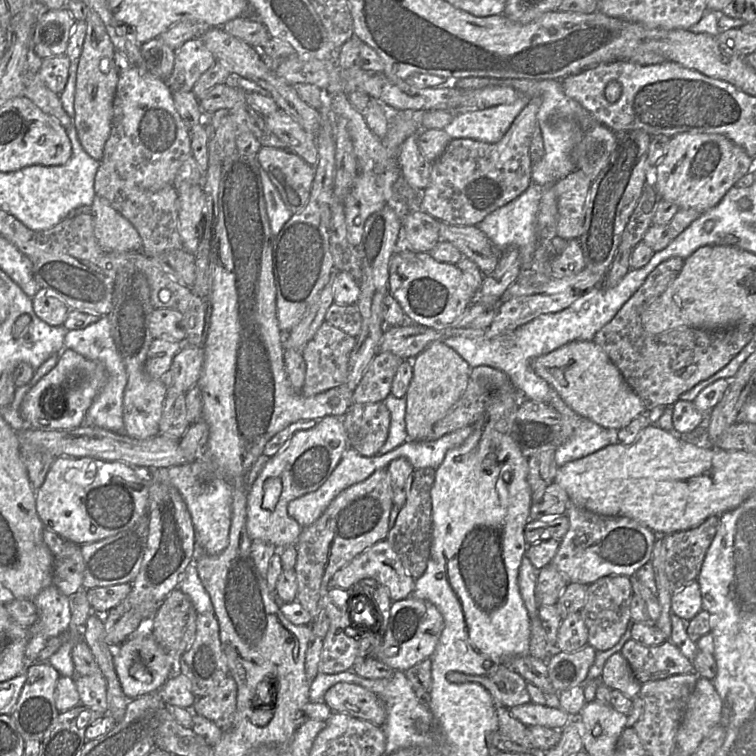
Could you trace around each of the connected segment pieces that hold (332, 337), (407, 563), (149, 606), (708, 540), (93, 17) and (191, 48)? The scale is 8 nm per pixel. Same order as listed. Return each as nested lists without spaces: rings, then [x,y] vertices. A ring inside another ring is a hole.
[[[324,322],[302,351],[306,365],[306,376],[302,393],[305,396],[314,396],[344,385],[348,375],[350,354],[355,344],[356,337],[352,337],[339,328]]]
[[[432,468],[416,469],[413,473],[411,489],[386,540],[397,553],[407,572],[417,579],[427,568],[432,543],[432,499],[431,490],[436,470]]]
[[[149,468],[149,534],[146,551],[140,571],[131,583],[131,592],[119,605],[105,614],[105,642],[110,648],[117,647],[128,639],[139,627],[140,623],[146,623],[150,627],[150,621],[143,620],[150,616],[167,596],[177,588],[180,576],[197,556],[197,544],[195,530],[187,505],[178,490],[170,483],[166,468]]]
[[[710,516],[703,523],[695,528],[666,535],[659,535],[659,537],[656,538],[651,561],[653,564],[657,585],[658,580],[660,580],[660,583],[664,587],[667,587],[671,593],[675,593],[686,586],[688,583],[697,581],[706,552],[710,547],[717,532],[719,526],[719,517],[720,516]]]
[[[89,10],[86,18],[86,35],[78,59],[74,100],[73,123],[83,149],[95,160],[101,161],[104,146],[110,136],[113,120],[113,101],[119,78],[114,60],[114,47],[100,16]]]
[[[200,37],[174,49],[174,67],[167,85],[171,92],[192,92],[199,77],[216,61]]]

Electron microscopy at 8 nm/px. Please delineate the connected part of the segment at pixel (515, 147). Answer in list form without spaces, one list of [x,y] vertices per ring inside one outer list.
[[[540,97],[530,98],[502,139],[496,143],[469,138],[450,140],[444,152],[432,163],[429,184],[421,191],[417,206],[440,222],[455,226],[477,226],[488,214],[519,196],[531,183],[529,146],[540,104]]]

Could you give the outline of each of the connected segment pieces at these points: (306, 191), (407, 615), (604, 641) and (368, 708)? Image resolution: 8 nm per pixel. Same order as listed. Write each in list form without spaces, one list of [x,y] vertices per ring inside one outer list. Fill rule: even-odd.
[[[261,146],[257,159],[292,214],[302,211],[310,197],[314,167],[287,149],[273,146]]]
[[[412,595],[392,602],[390,618],[375,657],[393,668],[406,672],[426,658],[432,657],[444,628],[444,619],[430,601]]]
[[[624,575],[602,577],[588,586],[585,605],[579,612],[588,630],[589,646],[606,651],[619,642],[632,619],[632,596],[631,577]]]
[[[336,683],[325,693],[324,703],[332,712],[344,713],[378,726],[386,720],[386,710],[380,699],[358,684]]]

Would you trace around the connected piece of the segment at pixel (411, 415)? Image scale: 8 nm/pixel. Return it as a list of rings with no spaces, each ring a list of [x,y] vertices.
[[[442,341],[434,342],[412,360],[413,376],[406,393],[406,430],[408,440],[425,441],[433,426],[441,420],[465,392],[472,367]]]

